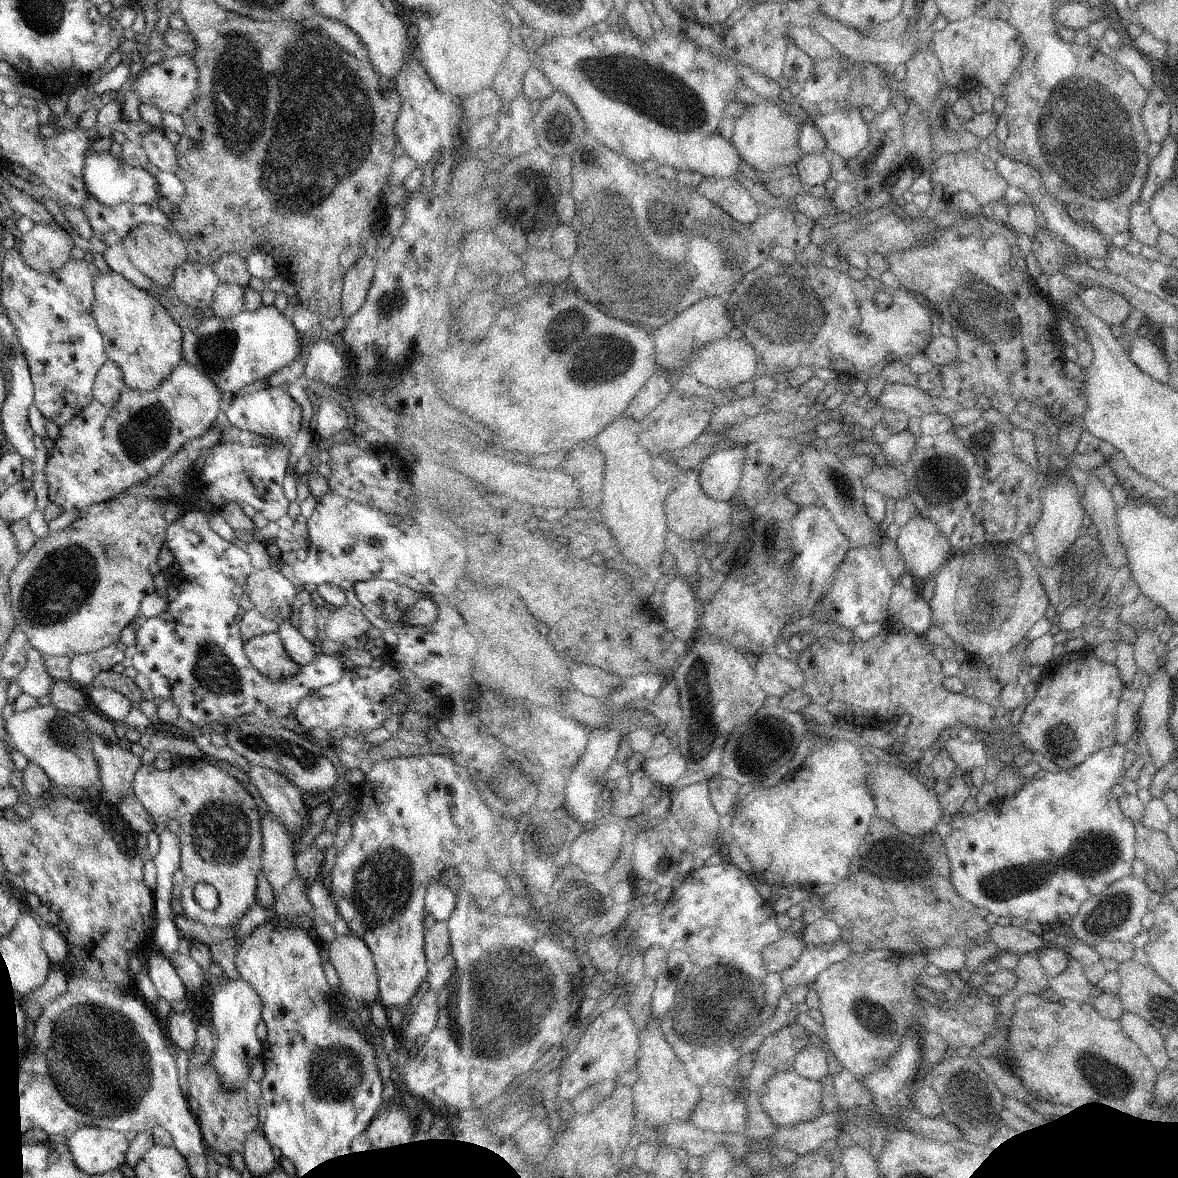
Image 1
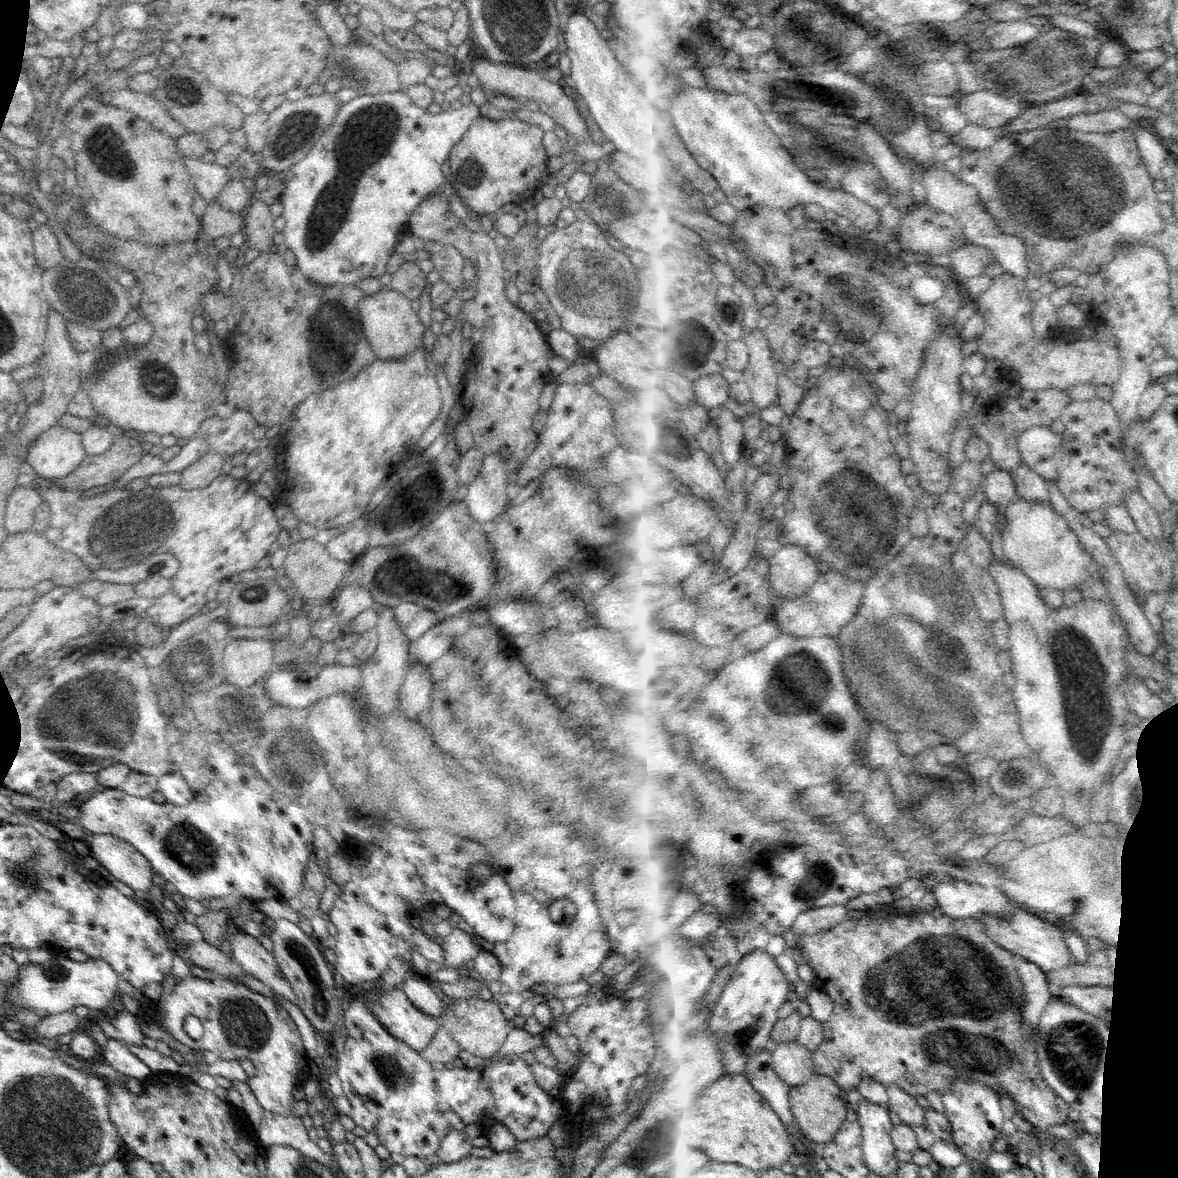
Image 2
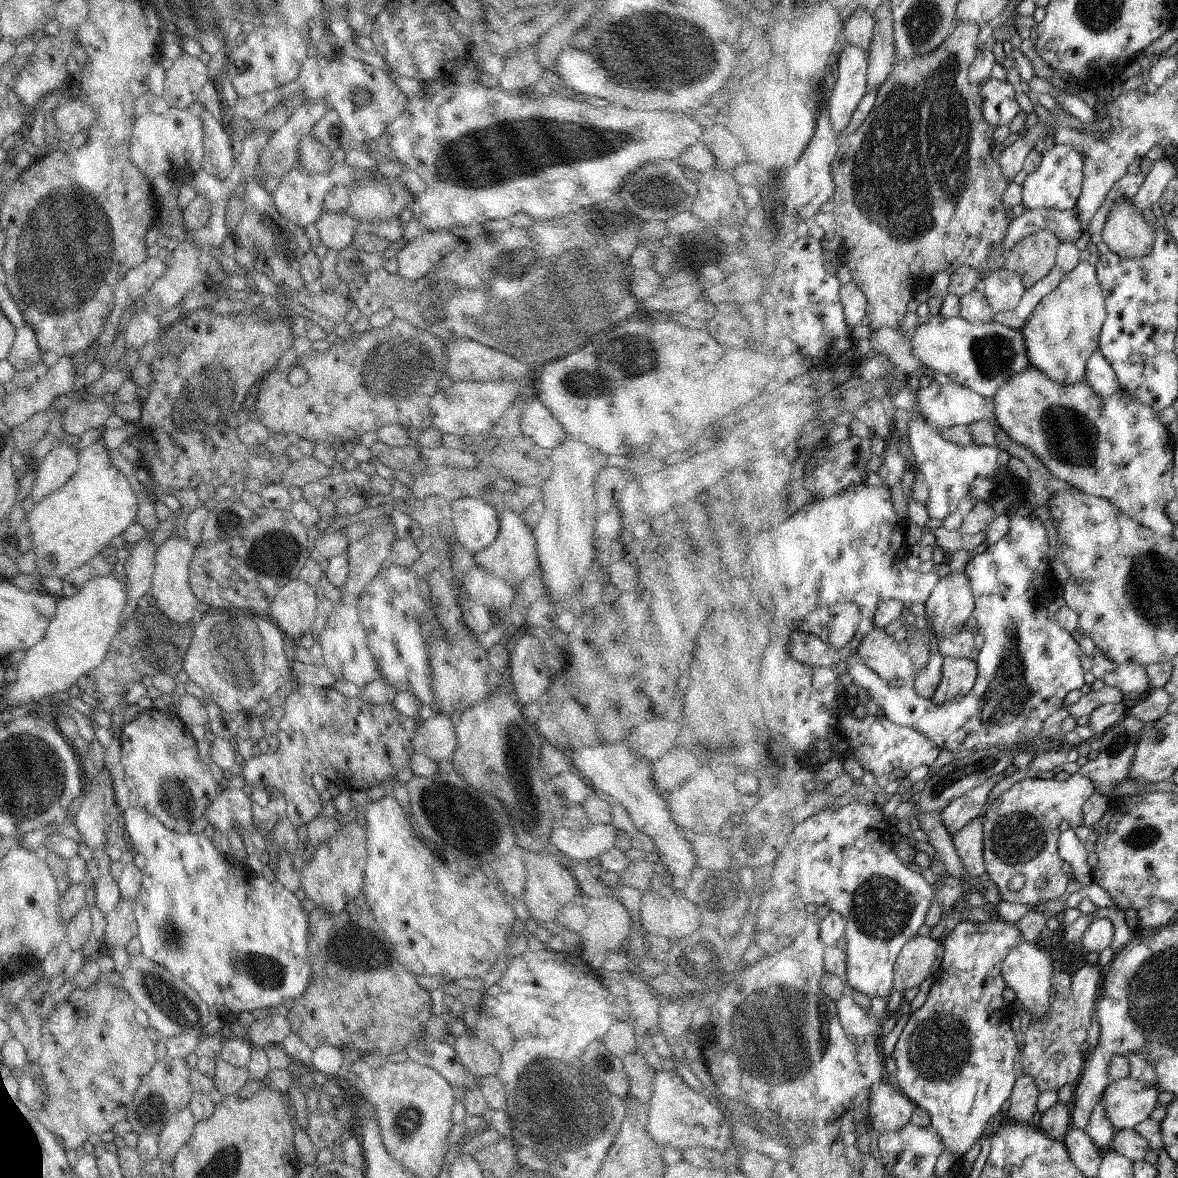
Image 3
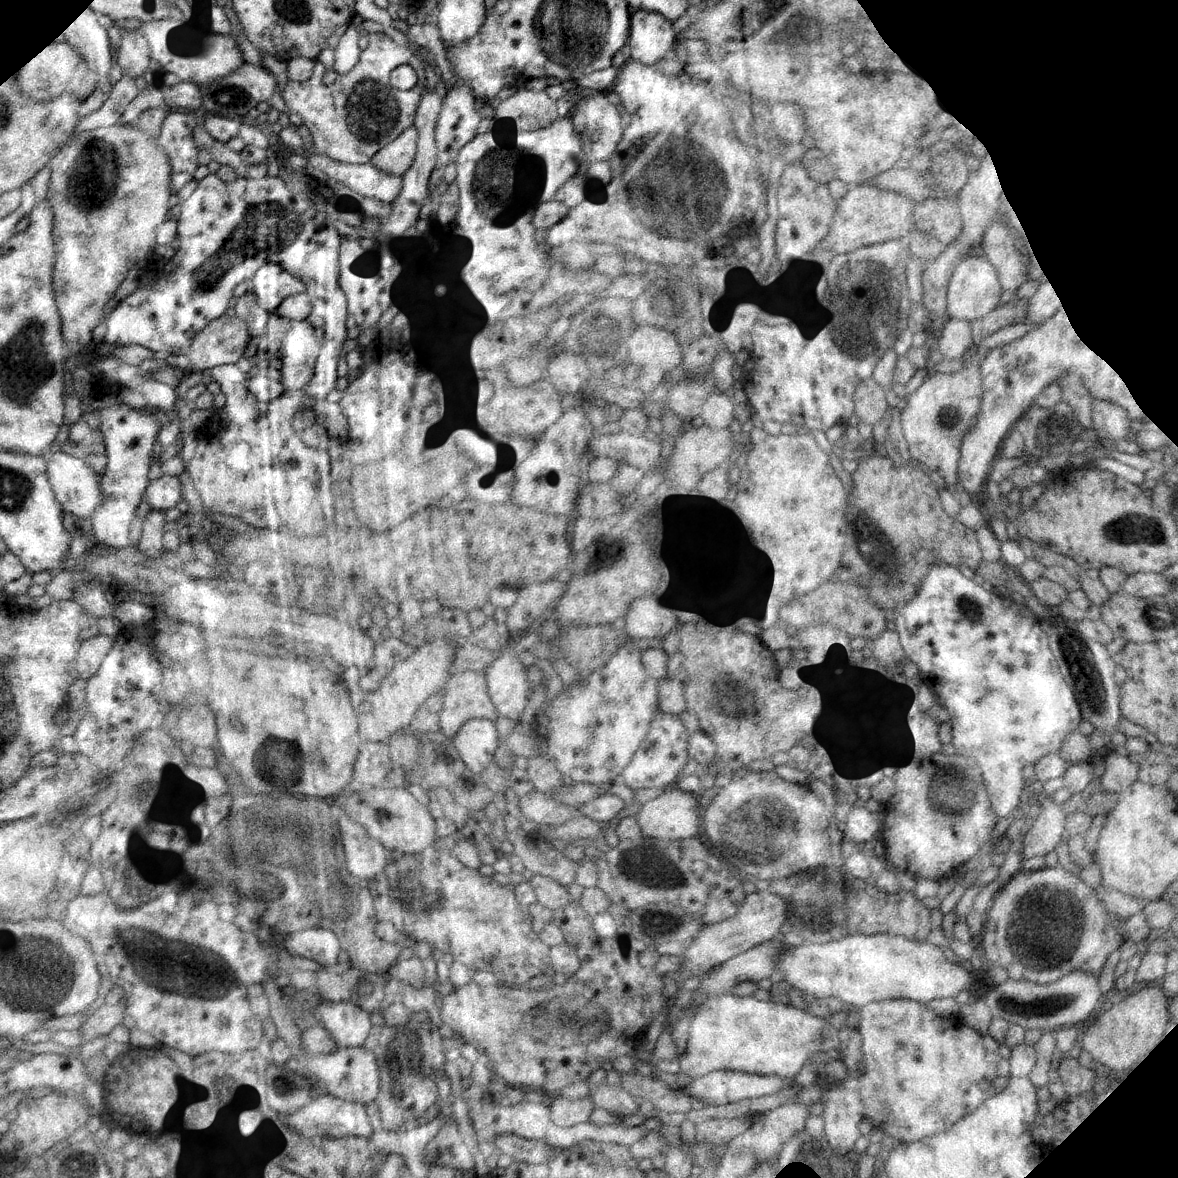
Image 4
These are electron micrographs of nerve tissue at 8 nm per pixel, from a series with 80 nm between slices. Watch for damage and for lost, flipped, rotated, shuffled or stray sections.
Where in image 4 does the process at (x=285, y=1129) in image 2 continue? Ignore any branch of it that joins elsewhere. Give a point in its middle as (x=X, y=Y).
(x=237, y=92)

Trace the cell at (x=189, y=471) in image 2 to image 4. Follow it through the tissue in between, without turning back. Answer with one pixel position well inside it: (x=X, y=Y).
(x=871, y=405)

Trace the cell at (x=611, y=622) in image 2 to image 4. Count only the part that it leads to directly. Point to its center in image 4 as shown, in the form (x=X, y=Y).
(x=467, y=696)

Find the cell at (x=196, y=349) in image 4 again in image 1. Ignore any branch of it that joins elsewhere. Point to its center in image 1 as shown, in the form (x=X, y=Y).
(x=271, y=595)

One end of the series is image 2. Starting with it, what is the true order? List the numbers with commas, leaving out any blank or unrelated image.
2, 1, 3, 4

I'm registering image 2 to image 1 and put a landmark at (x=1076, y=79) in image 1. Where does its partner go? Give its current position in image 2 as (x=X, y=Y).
(x=1124, y=199)

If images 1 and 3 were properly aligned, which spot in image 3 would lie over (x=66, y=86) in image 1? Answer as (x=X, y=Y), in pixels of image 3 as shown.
(x=1081, y=87)

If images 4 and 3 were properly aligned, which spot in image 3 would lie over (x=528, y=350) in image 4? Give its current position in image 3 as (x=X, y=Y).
(x=749, y=835)

